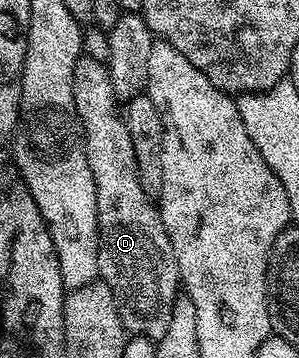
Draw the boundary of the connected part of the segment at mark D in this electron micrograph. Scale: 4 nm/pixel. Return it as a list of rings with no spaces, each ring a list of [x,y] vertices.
[[[81,55],[78,63],[74,63],[74,107],[78,111],[80,126],[84,129],[86,159],[90,163],[90,171],[94,175],[94,187],[98,195],[98,227],[100,228],[100,246],[98,247],[99,280],[105,281],[110,287],[110,291],[116,300],[118,315],[122,319],[125,330],[137,337],[149,337],[152,341],[160,341],[162,335],[166,335],[166,327],[170,327],[170,311],[172,310],[172,305],[176,302],[178,294],[181,292],[182,282],[180,280],[180,272],[178,271],[178,263],[174,259],[174,247],[170,243],[170,235],[166,235],[166,227],[160,218],[160,210],[157,202],[153,198],[148,197],[146,191],[142,191],[142,183],[138,179],[138,163],[134,159],[134,147],[130,144],[130,131],[126,131],[126,123],[124,122],[121,110],[118,108],[118,98],[114,87],[110,83],[108,66],[105,62]]]

